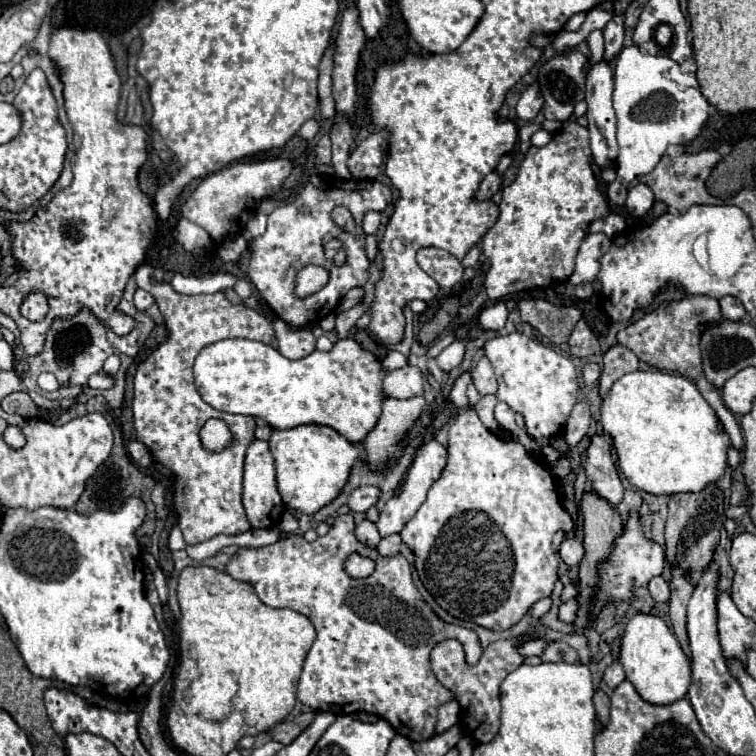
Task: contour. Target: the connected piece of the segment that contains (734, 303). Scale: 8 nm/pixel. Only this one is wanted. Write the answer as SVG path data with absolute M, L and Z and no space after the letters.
M723 297L721 301L719 301L719 305L721 305L721 313L723 313L723 317L725 319L731 319L731 321L739 321L739 319L743 319L743 315L745 315L745 307L743 307L743 303L739 301L739 299L735 299L735 297Z

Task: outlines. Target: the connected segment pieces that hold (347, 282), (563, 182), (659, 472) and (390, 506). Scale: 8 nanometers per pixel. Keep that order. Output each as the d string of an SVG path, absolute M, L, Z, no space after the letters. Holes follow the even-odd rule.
M311 175L309 181L303 185L301 193L297 195L295 201L277 207L269 215L267 231L253 241L249 241L249 279L261 293L261 297L271 305L271 309L281 317L285 323L291 327L307 327L311 323L317 323L319 319L331 315L337 311L337 305L341 297L353 289L353 287L363 287L369 279L369 259L365 255L365 233L361 229L361 217L365 211L383 211L391 201L391 189L373 181L373 179L339 179L335 175ZM335 205L345 205L353 217L357 227L353 231L341 231L333 221L331 221L331 209ZM299 207L307 207L309 213L299 213ZM325 235L339 239L345 243L347 259L343 265L335 265L331 259L325 257ZM303 265L323 265L329 269L331 279L329 283L317 291L315 295L307 299L297 299L293 295L295 289L295 273Z
M569 121L563 123L563 129L553 135L549 145L531 147L525 155L525 161L519 167L515 181L503 189L503 199L499 203L499 209L501 215L497 223L485 233L481 241L481 249L491 263L491 269L485 277L485 289L489 299L497 301L503 295L519 293L525 287L547 287L553 281L567 279L573 273L577 249L585 239L591 221L601 219L609 213L609 205L591 169L587 129L577 125L575 121Z
M633 371L613 383L601 405L601 425L613 439L619 467L627 481L645 493L673 495L685 491L701 491L709 483L715 483L727 465L729 435L719 431L717 415L711 405L697 391L695 383L673 373L663 371Z
M431 439L427 443L423 444L423 447L417 451L415 459L413 459L413 465L409 467L407 471L407 479L403 483L403 489L399 493L397 499L391 499L389 503L385 503L383 511L379 513L379 521L377 521L377 529L381 533L381 537L387 537L387 535L393 535L393 533L399 533L405 523L415 515L415 511L423 505L423 501L427 499L427 491L431 489L431 485L435 481L439 481L439 477L443 475L443 469L447 465L447 449L437 441L437 439Z

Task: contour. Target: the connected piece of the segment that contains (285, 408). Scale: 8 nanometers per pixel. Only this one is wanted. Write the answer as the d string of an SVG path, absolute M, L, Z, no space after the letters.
M351 337L337 341L329 353L313 351L311 355L299 361L289 361L267 343L259 343L251 339L223 339L199 351L193 365L193 375L195 375L195 385L199 395L213 409L261 417L273 429L291 429L305 423L329 425L351 443L363 441L365 435L375 427L381 415L381 401L385 399L381 391L381 379L385 371L381 369L375 355L363 351L359 343L355 343Z

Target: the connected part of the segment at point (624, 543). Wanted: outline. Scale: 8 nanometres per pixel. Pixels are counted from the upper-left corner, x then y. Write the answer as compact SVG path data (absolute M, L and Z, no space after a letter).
M631 515L629 523L623 529L623 535L615 541L615 549L613 549L609 561L603 561L599 565L601 579L597 585L597 593L607 593L615 601L623 601L623 599L631 597L633 587L647 585L653 577L661 575L663 567L665 567L665 551L657 543L643 537L643 525L641 525L639 517Z

